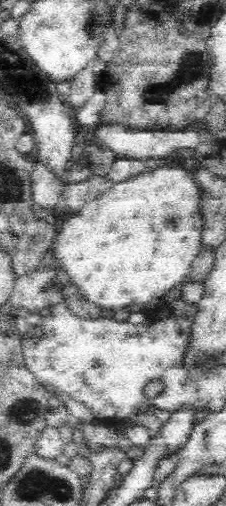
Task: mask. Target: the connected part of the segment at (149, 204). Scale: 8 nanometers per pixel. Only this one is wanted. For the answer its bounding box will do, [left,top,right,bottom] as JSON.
[47,161,203,312]

